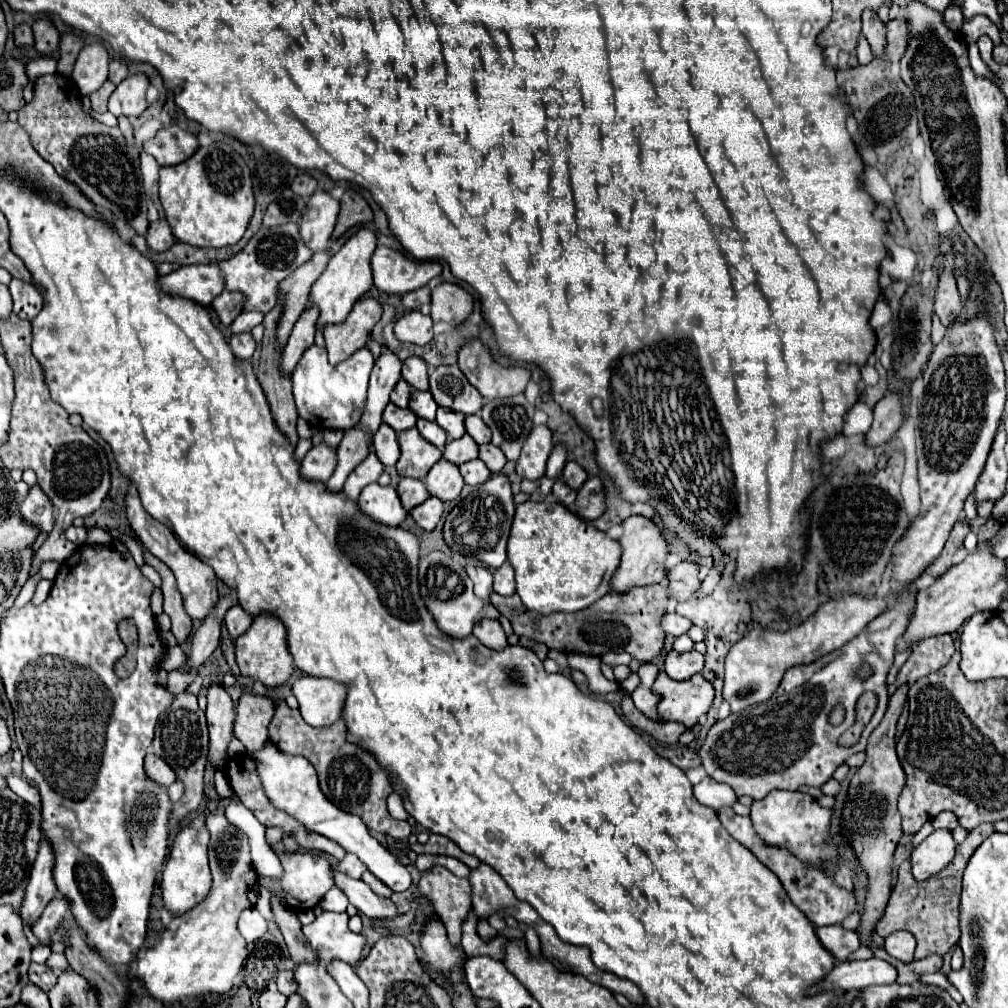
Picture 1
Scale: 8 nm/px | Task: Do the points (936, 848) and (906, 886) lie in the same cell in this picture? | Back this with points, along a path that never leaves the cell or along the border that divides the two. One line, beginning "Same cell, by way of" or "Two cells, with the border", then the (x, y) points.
Two cells, with the border (909, 859), (910, 873), (913, 873), (913, 878), (917, 882), (928, 880), (948, 865)

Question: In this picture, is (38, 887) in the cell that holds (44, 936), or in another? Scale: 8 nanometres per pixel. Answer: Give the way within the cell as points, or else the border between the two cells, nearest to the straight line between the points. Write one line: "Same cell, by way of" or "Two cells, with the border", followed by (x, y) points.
Two cells, with the border (31, 927), (39, 921), (49, 902), (58, 896)

